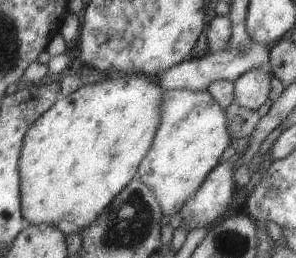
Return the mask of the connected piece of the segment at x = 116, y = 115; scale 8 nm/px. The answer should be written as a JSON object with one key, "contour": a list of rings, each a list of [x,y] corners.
{"contour":[[[110,73],[104,81],[77,88],[65,97],[59,97],[53,105],[49,106],[28,128],[22,139],[18,161],[20,214],[28,225],[51,225],[57,228],[65,237],[71,233],[80,233],[99,217],[105,206],[123,189],[131,179],[136,177],[136,171],[141,159],[149,149],[153,134],[159,123],[160,101],[163,98],[163,89],[157,85],[156,78],[143,74],[117,74]]]}

